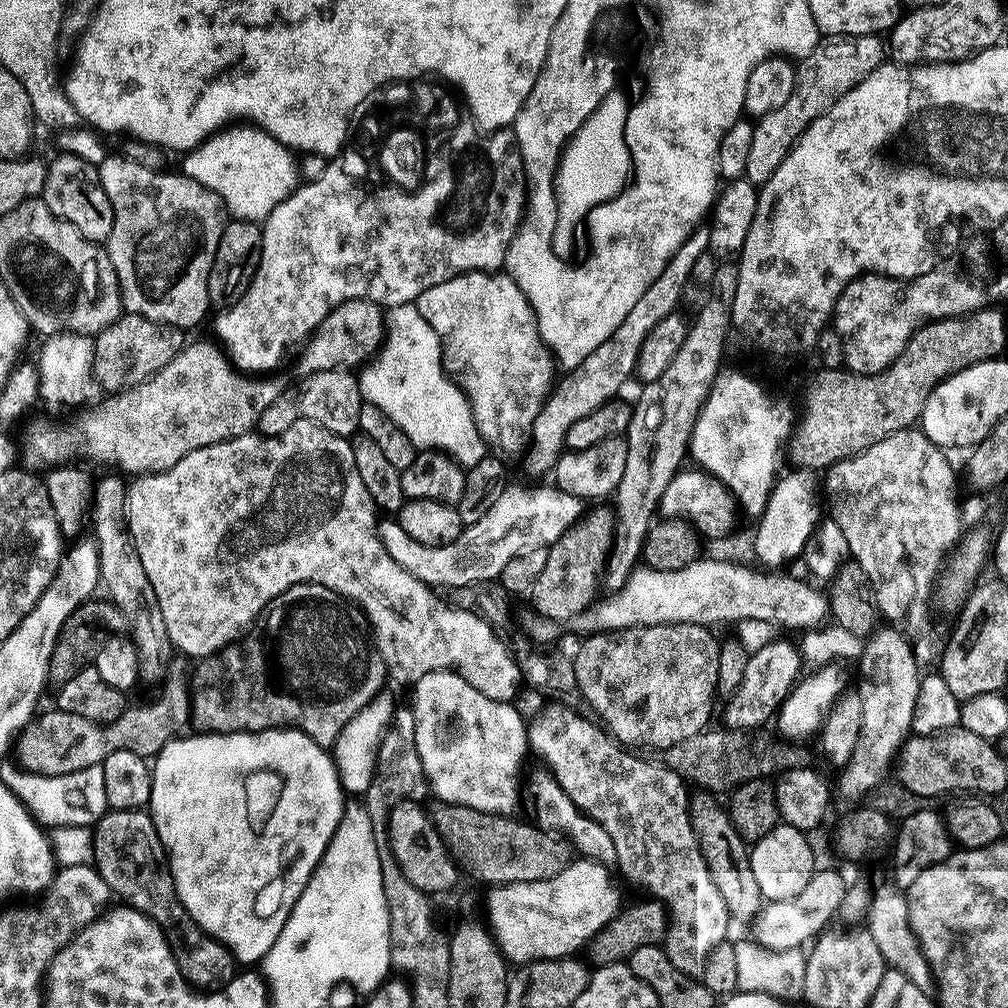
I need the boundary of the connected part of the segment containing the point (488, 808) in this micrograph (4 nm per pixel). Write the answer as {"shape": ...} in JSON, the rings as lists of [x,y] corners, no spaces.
{"shape":[[[441,670],[438,672],[427,672],[420,681],[414,686],[416,692],[410,701],[410,707],[414,714],[414,726],[416,727],[416,741],[418,742],[418,758],[422,758],[422,766],[428,775],[428,787],[431,795],[437,801],[445,804],[461,804],[467,808],[473,808],[479,812],[494,812],[497,814],[508,814],[513,811],[512,807],[516,804],[516,775],[520,772],[520,759],[524,756],[524,751],[529,751],[528,729],[526,720],[520,717],[520,712],[511,703],[502,700],[491,700],[486,698],[486,694],[482,694],[478,690],[474,690],[474,686],[470,686],[470,682],[466,682],[458,673],[451,670]]]}

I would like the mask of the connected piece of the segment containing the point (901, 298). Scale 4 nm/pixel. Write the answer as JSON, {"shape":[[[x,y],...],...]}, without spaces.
{"shape":[[[865,274],[850,281],[841,290],[834,309],[834,327],[842,338],[847,371],[856,372],[860,376],[869,376],[888,368],[896,361],[898,354],[902,354],[908,339],[921,326],[928,323],[926,314],[938,314],[938,312],[934,312],[932,294],[928,290],[926,292],[920,290],[920,276],[915,276],[913,280],[897,280],[895,276]]]}

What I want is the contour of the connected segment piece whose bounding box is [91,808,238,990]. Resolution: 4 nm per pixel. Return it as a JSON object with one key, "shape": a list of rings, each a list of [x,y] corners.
{"shape":[[[131,808],[130,810],[109,810],[96,821],[92,828],[92,859],[96,872],[108,883],[109,889],[121,896],[125,905],[131,906],[143,916],[148,916],[164,931],[168,948],[174,954],[178,970],[185,980],[197,990],[224,990],[238,974],[238,961],[227,946],[213,936],[208,936],[190,918],[186,906],[176,893],[172,871],[168,868],[168,855],[164,853],[158,830],[147,811]]]}

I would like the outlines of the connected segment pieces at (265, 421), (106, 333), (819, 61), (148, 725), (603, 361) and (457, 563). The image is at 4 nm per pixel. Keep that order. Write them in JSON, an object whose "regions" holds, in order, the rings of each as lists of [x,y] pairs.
{"regions":[[[[344,368],[314,372],[303,377],[298,388],[287,387],[260,418],[258,425],[262,436],[277,436],[288,430],[298,420],[312,421],[335,436],[353,437],[359,431],[363,396],[357,377]]],[[[131,314],[121,315],[109,328],[97,332],[92,345],[92,379],[98,385],[105,388],[105,393],[119,394],[128,388],[138,386],[142,382],[152,379],[152,375],[162,370],[179,354],[181,348],[185,347],[185,333],[181,329],[169,324],[159,324],[145,316],[133,316]]],[[[825,35],[809,56],[799,61],[796,69],[796,85],[794,94],[778,106],[778,110],[770,110],[770,114],[759,117],[755,121],[750,138],[750,154],[746,157],[746,170],[743,179],[754,185],[767,182],[770,174],[782,166],[786,154],[796,143],[796,139],[810,127],[814,118],[826,114],[838,98],[842,98],[858,82],[862,82],[886,60],[886,44],[879,35],[875,36],[834,36]]],[[[168,684],[157,700],[136,704],[133,708],[132,705],[125,707],[124,713],[109,724],[95,724],[86,718],[78,718],[78,714],[51,711],[41,711],[19,733],[14,744],[15,753],[20,754],[20,766],[40,776],[61,776],[95,764],[103,765],[104,760],[118,750],[130,750],[130,754],[140,754],[145,758],[156,757],[171,740],[185,731],[190,720],[190,692],[185,685],[183,688],[180,684]]],[[[704,222],[697,223],[686,240],[682,242],[682,246],[678,246],[678,250],[674,250],[674,254],[670,258],[670,262],[666,262],[662,274],[658,274],[658,278],[654,278],[654,282],[650,282],[650,286],[646,286],[642,298],[638,298],[638,302],[634,302],[630,314],[626,314],[626,318],[622,318],[622,326],[618,326],[618,330],[614,330],[614,334],[610,334],[610,338],[606,338],[606,342],[602,342],[602,346],[598,346],[598,350],[594,350],[594,354],[586,354],[586,358],[577,368],[563,373],[564,377],[561,378],[560,385],[557,388],[555,385],[551,389],[550,395],[541,404],[532,423],[530,439],[527,441],[526,451],[523,453],[526,475],[544,476],[547,472],[549,475],[555,469],[558,458],[566,451],[564,446],[566,430],[570,430],[570,426],[574,426],[574,422],[578,422],[578,418],[586,418],[586,414],[607,404],[619,393],[616,391],[627,382],[628,375],[631,377],[635,373],[640,351],[650,330],[654,330],[654,326],[658,326],[658,322],[662,322],[662,318],[666,318],[681,307],[679,304],[682,304],[684,300],[684,287],[690,279],[690,270],[694,266],[694,261],[703,252],[709,251],[709,238],[709,225]]],[[[509,483],[505,485],[501,497],[494,502],[493,506],[490,506],[489,510],[486,510],[486,514],[478,522],[467,525],[454,542],[446,543],[445,546],[422,546],[420,542],[415,542],[414,538],[406,534],[399,521],[396,520],[386,524],[381,523],[377,527],[377,536],[388,555],[412,577],[418,578],[426,585],[446,586],[445,588],[451,590],[462,586],[483,584],[482,582],[486,580],[499,579],[504,566],[512,558],[532,550],[548,548],[557,541],[562,534],[580,521],[584,514],[582,508],[584,508],[582,500],[574,495],[566,494],[554,484],[538,486],[532,492],[524,486]]]]}

